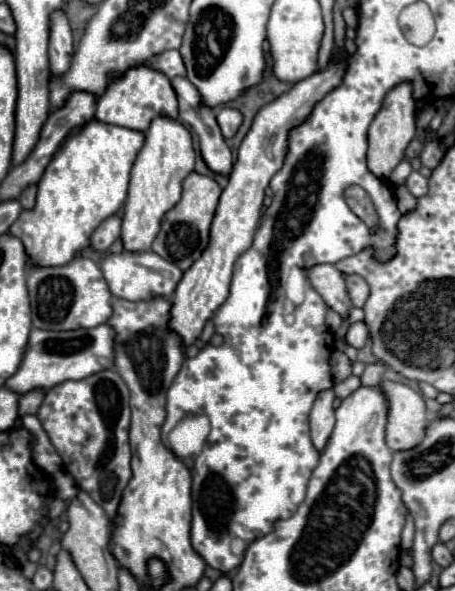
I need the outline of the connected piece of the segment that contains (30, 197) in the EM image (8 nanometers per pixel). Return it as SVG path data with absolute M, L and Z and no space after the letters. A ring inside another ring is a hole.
M30 185L22 195L20 195L20 205L24 209L32 209L36 205L36 185Z

